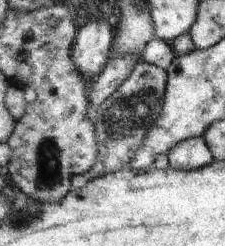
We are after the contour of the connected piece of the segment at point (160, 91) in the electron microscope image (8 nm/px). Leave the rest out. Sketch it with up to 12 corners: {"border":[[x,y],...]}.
{"border":[[138,62],[99,109],[100,155],[75,189],[129,166],[163,113],[168,73]]}

